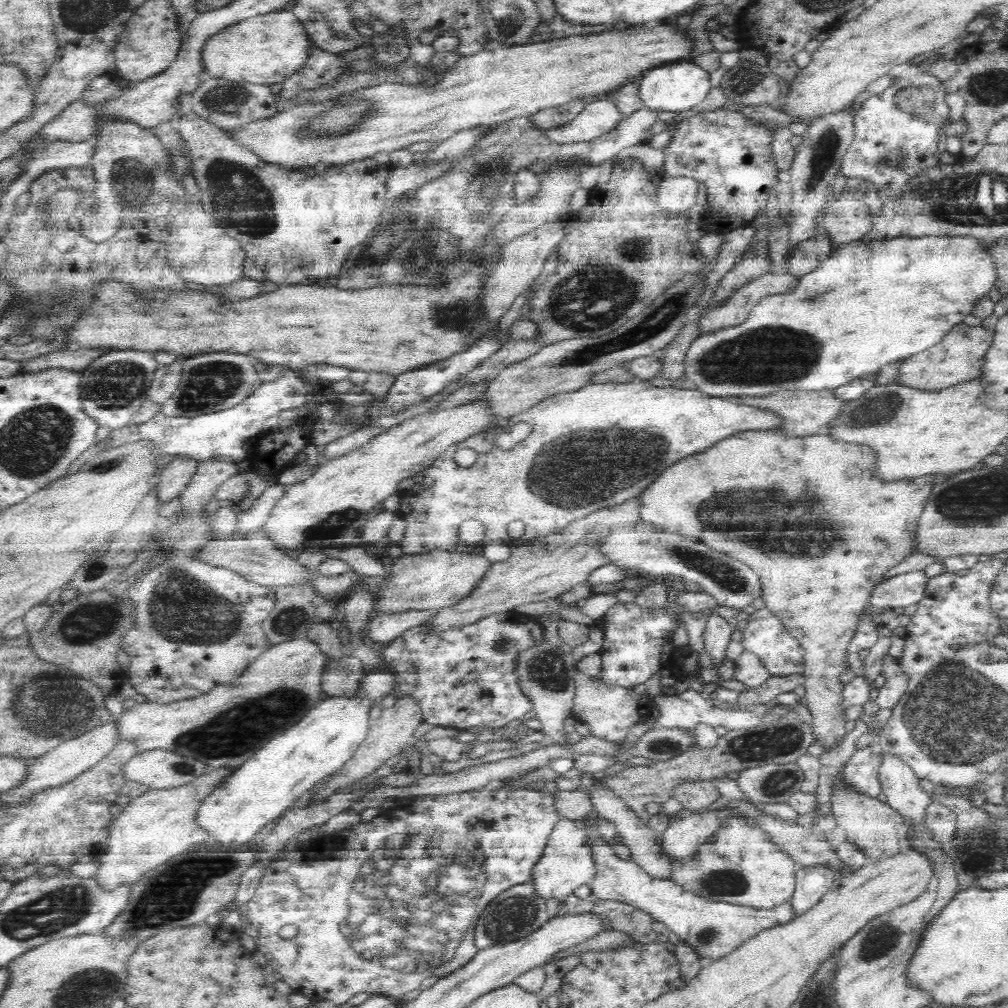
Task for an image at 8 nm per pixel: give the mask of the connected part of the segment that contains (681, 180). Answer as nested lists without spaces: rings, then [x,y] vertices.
[[[665,177],[658,185],[658,203],[670,212],[684,212],[698,202],[698,181],[690,177]]]

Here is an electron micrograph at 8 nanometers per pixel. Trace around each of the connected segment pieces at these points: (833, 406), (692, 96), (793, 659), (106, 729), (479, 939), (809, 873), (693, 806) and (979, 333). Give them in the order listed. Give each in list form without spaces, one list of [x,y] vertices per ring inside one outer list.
[[[823,389],[822,391],[778,391],[768,396],[738,397],[739,402],[754,404],[760,408],[770,408],[779,412],[784,417],[784,426],[781,430],[790,436],[808,436],[819,433],[819,430],[830,425],[830,422],[841,415],[840,412],[851,401],[836,396],[835,389]]]
[[[675,61],[647,69],[638,78],[638,96],[645,106],[664,110],[689,110],[710,90],[710,74],[691,61]]]
[[[759,609],[749,617],[746,628],[740,630],[744,640],[742,645],[746,651],[750,651],[760,657],[764,666],[772,672],[773,676],[780,674],[802,674],[804,650],[800,644],[788,633],[786,626],[771,610]]]
[[[112,718],[112,720],[104,722],[104,724],[94,726],[92,730],[88,730],[88,732],[84,732],[84,734],[80,734],[76,738],[60,743],[56,748],[49,750],[47,754],[36,758],[36,762],[31,765],[32,772],[30,772],[24,784],[21,784],[14,790],[3,792],[1,800],[18,802],[20,798],[28,796],[34,790],[40,790],[40,788],[46,788],[46,786],[64,784],[64,782],[72,780],[75,776],[82,775],[86,770],[100,763],[100,760],[108,756],[120,739],[121,734],[118,721],[116,718]]]
[[[530,883],[515,884],[488,904],[480,920],[476,921],[476,946],[483,949],[525,939],[539,931],[548,921],[550,916],[546,912],[546,900],[534,895]]]
[[[826,867],[799,868],[795,891],[789,901],[794,918],[813,908],[828,892],[835,877],[834,871]]]
[[[698,781],[676,787],[673,797],[680,801],[684,810],[694,811],[718,805],[722,801],[722,789],[717,781]]]
[[[964,321],[958,322],[942,336],[940,342],[903,359],[895,382],[914,388],[940,390],[958,384],[962,380],[983,376],[985,356],[992,346],[995,332],[994,328],[984,328],[982,325],[969,326]]]

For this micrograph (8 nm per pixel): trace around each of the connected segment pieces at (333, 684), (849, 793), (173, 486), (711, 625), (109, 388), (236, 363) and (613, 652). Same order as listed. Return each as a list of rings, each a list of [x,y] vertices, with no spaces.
[[[351,653],[346,658],[332,659],[321,676],[321,690],[326,696],[352,697],[363,671],[362,662]]]
[[[848,764],[841,765],[841,768],[834,776],[834,782],[830,786],[830,811],[836,817],[839,826],[846,832],[846,840],[857,844],[867,854],[869,862],[876,862],[892,856],[898,852],[906,852],[910,849],[905,818],[902,812],[892,808],[891,804],[878,800],[876,796],[870,796],[865,792],[849,784],[843,774]]]
[[[188,456],[168,459],[156,486],[156,499],[160,501],[160,504],[179,498],[180,493],[196,474],[199,463]]]
[[[717,607],[708,609],[709,614],[704,615],[705,618],[705,630],[703,633],[703,638],[705,641],[705,648],[708,651],[708,654],[714,658],[716,661],[716,668],[713,669],[713,673],[717,669],[721,669],[722,665],[721,662],[726,658],[725,651],[731,641],[731,635],[735,632],[733,628],[733,624],[730,624],[727,619],[722,618],[719,616]]]
[[[114,350],[99,356],[87,369],[81,373],[80,402],[85,414],[88,414],[98,426],[108,428],[120,428],[124,426],[124,420],[120,420],[120,410],[128,410],[128,416],[132,416],[140,402],[148,398],[148,391],[156,360],[152,358],[152,352],[140,352],[140,350]]]
[[[204,352],[184,360],[179,386],[170,398],[161,403],[160,414],[170,418],[195,418],[240,404],[260,388],[263,380],[254,368],[254,356],[238,352]]]
[[[618,603],[606,619],[609,620],[609,623],[602,626],[605,640],[600,651],[602,669],[598,675],[599,680],[609,688],[633,688],[637,684],[645,683],[653,673],[660,670],[660,639],[666,638],[669,631],[675,628],[673,618],[664,609],[660,609],[658,612],[645,612],[634,603]]]

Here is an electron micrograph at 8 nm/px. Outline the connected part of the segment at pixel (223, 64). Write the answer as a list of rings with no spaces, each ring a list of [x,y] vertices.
[[[280,9],[258,15],[225,28],[206,43],[203,50],[205,72],[233,81],[250,81],[275,89],[298,74],[313,49],[308,33],[292,10]]]

